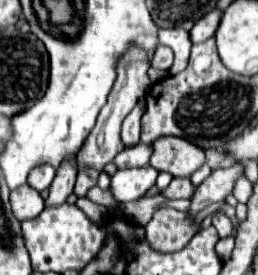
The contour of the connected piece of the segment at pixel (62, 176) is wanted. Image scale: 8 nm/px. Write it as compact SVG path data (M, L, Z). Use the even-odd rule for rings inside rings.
M68 160L68 164L62 164L56 172L56 178L50 186L50 194L44 200L46 208L56 208L58 204L64 204L66 198L74 190L74 180L76 180L76 162Z

